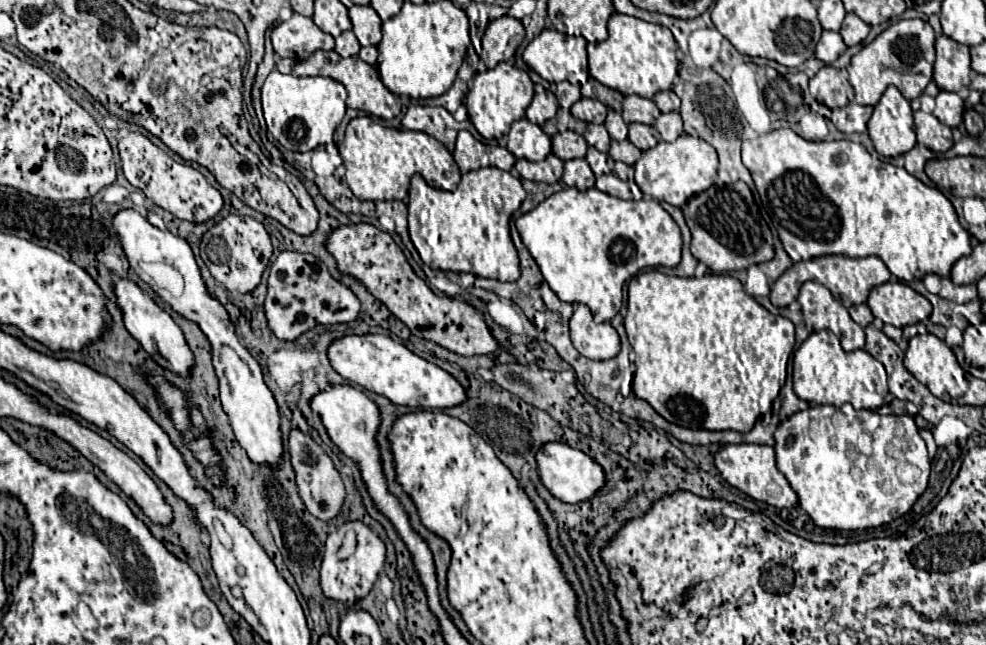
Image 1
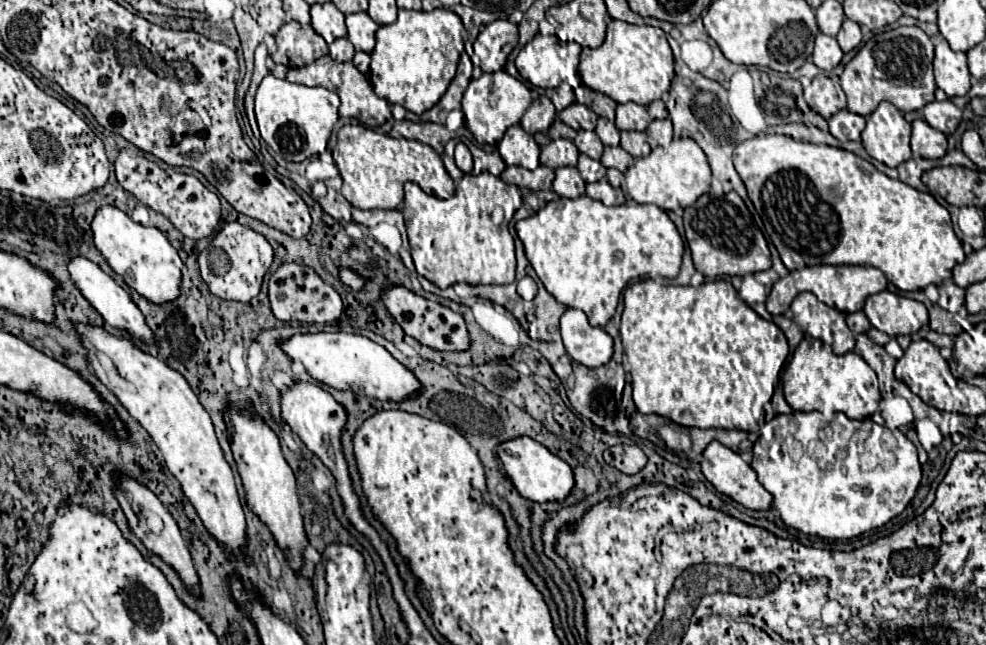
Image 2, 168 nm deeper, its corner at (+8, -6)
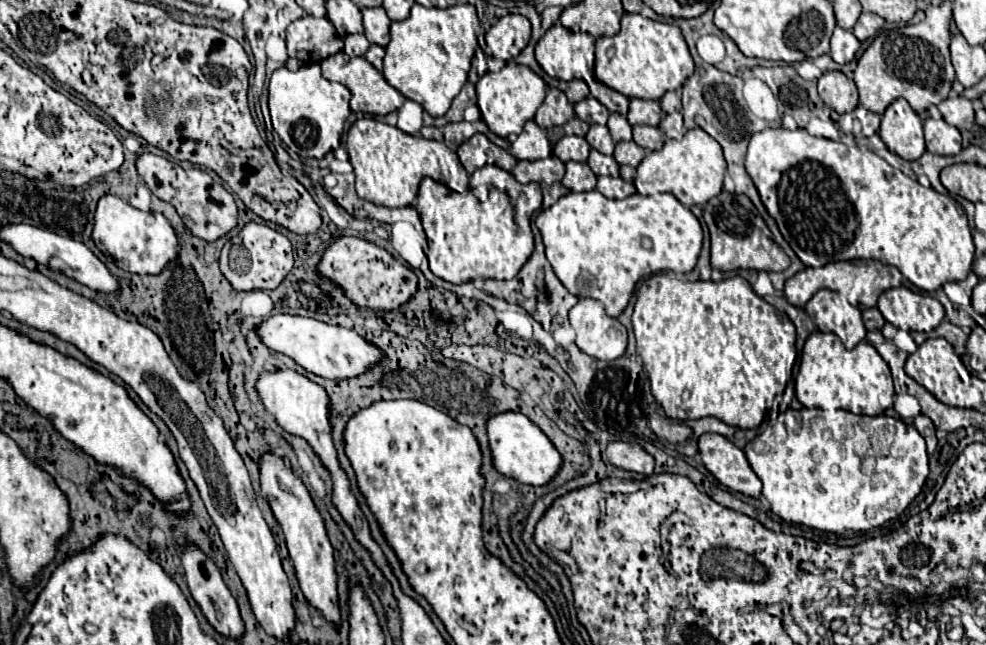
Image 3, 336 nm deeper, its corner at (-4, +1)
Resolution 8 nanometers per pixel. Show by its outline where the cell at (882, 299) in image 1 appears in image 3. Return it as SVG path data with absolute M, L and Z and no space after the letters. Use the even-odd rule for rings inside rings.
M895 287L881 293L879 311L885 321L903 331L929 333L945 317L943 305L927 293L915 293L907 287Z

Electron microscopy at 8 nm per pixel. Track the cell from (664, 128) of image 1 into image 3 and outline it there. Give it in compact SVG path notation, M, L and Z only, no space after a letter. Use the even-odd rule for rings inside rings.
M669 113L669 115L663 115L661 123L659 123L659 129L671 137L671 139L681 139L685 135L685 127L683 127L683 117L681 113Z

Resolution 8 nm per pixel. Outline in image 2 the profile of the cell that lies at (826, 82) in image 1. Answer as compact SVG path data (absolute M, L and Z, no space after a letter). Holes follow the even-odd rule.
M817 76L811 80L811 84L805 88L805 102L825 120L847 106L839 81L827 76Z

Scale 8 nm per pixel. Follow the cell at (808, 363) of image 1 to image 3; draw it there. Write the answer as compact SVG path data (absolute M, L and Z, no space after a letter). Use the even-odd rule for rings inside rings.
M815 331L803 347L799 373L795 377L795 395L805 407L833 407L855 415L881 415L893 405L895 391L891 371L873 345L861 341L849 351L835 333Z

